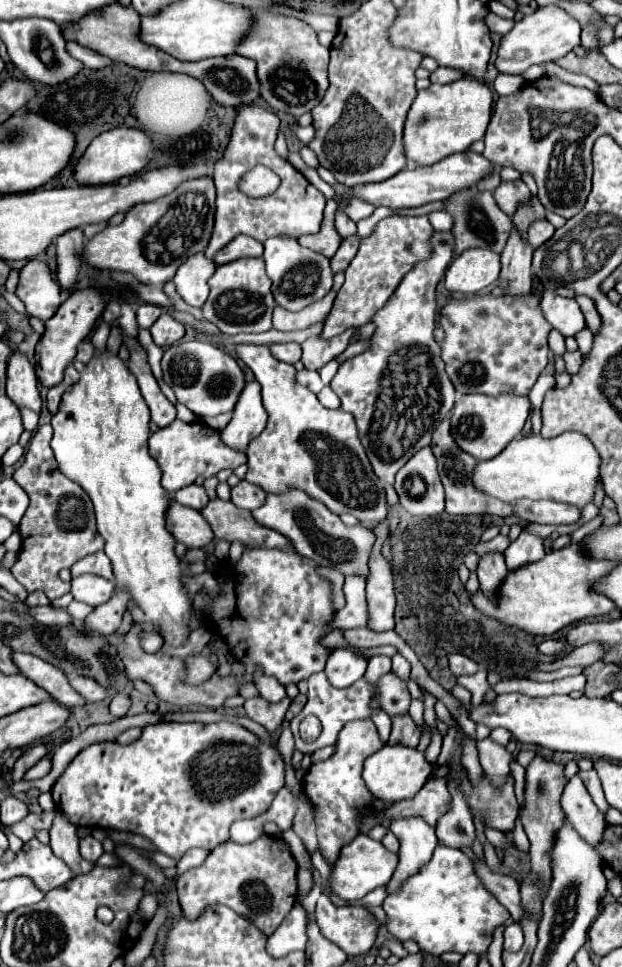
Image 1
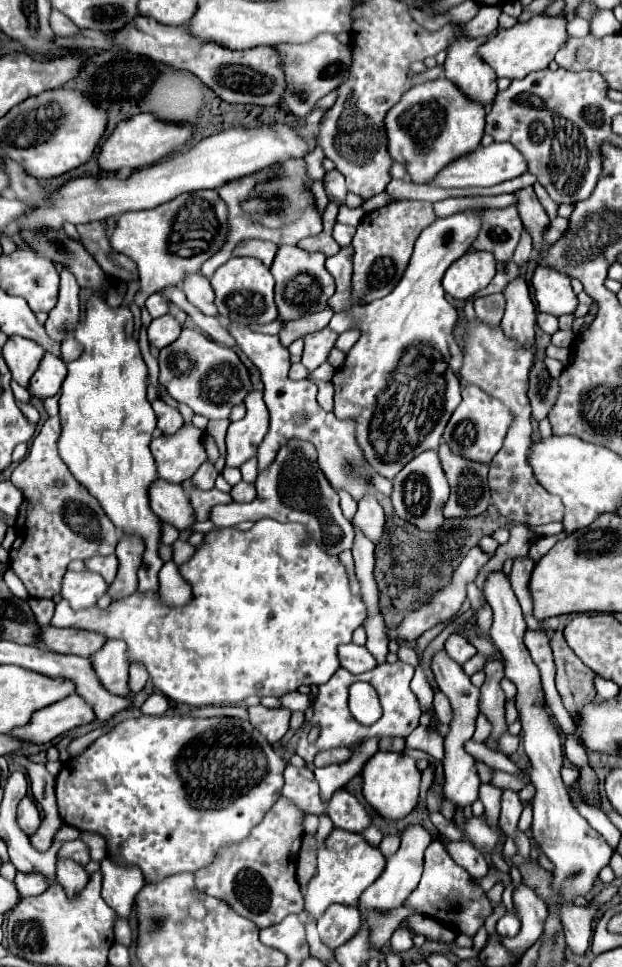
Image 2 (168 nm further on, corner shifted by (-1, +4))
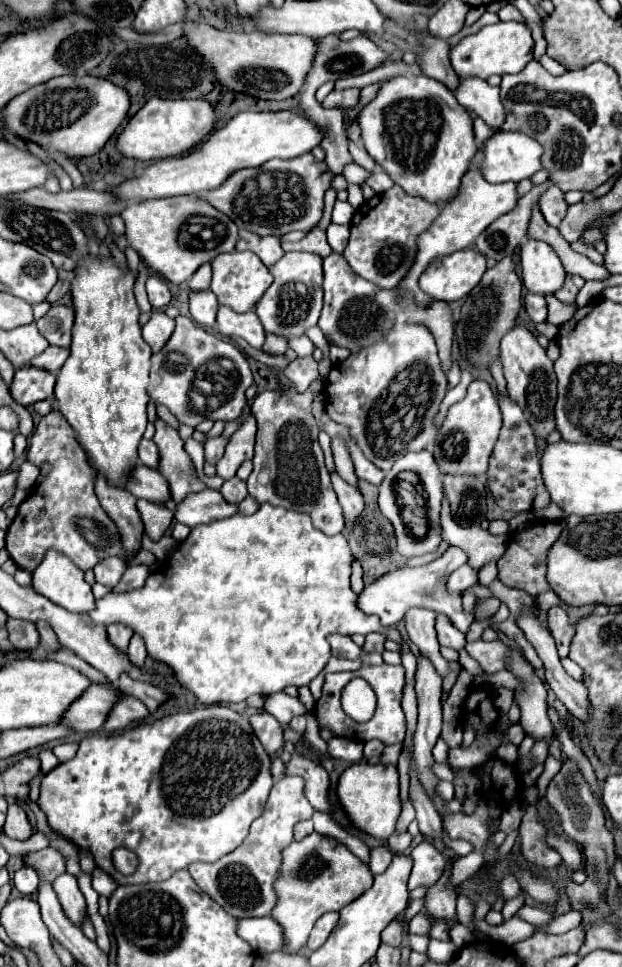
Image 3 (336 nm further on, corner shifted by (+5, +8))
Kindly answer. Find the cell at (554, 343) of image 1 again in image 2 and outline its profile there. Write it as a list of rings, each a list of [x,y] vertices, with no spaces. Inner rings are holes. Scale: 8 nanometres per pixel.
[[[538,313],[536,323],[538,323],[538,327],[540,327],[544,333],[548,333],[548,335],[552,335],[552,333],[556,333],[556,331],[558,331],[558,319],[556,319],[554,315]]]

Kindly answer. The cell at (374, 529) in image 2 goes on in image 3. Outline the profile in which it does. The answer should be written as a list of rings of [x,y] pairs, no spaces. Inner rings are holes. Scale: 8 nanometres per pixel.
[[[332,439],[332,451],[334,451],[334,463],[336,463],[336,473],[352,487],[358,489],[358,477],[354,473],[354,465],[348,457],[348,451],[344,447],[342,439]]]

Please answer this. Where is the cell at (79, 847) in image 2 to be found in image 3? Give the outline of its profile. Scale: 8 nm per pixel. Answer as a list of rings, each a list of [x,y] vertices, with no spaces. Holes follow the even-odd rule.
[[[52,847],[36,851],[36,853],[28,853],[26,855],[26,863],[32,865],[48,881],[54,881],[58,875],[62,875],[66,871],[64,855],[56,853],[56,849],[52,849]]]

